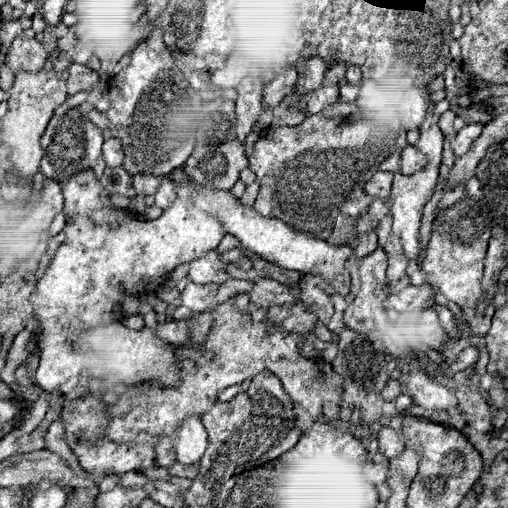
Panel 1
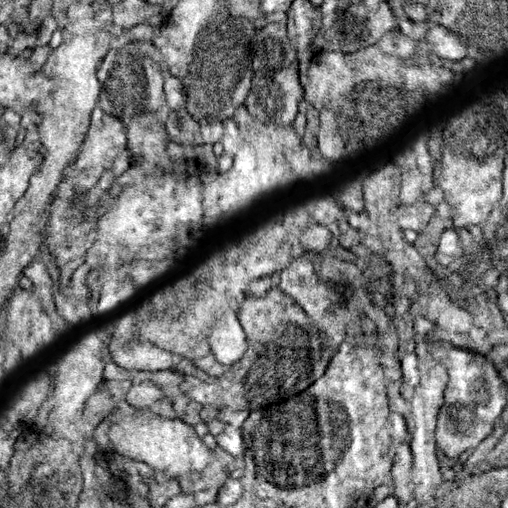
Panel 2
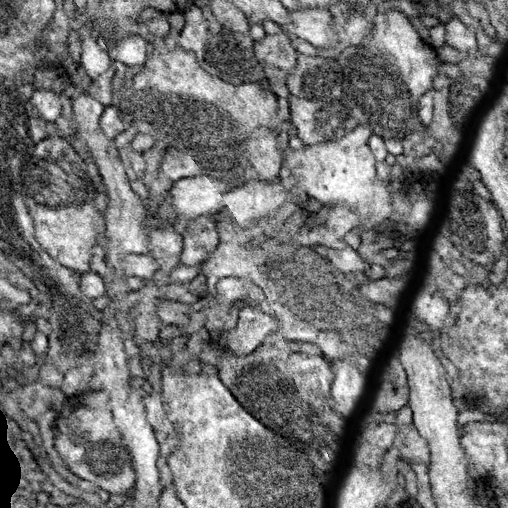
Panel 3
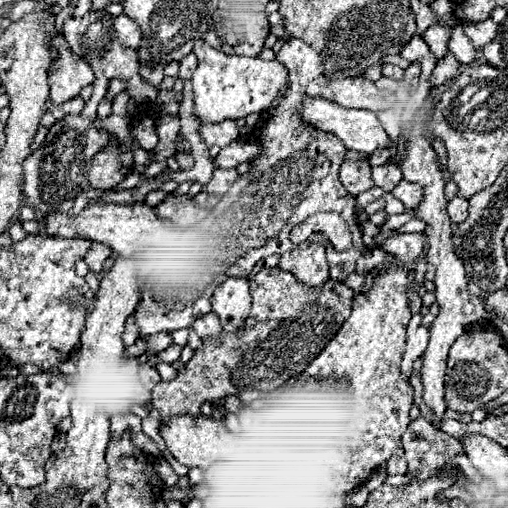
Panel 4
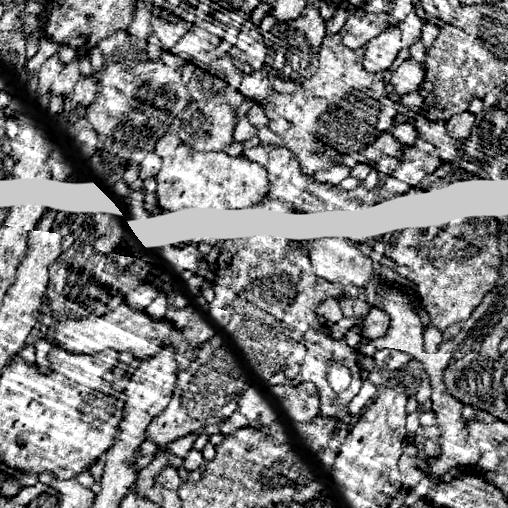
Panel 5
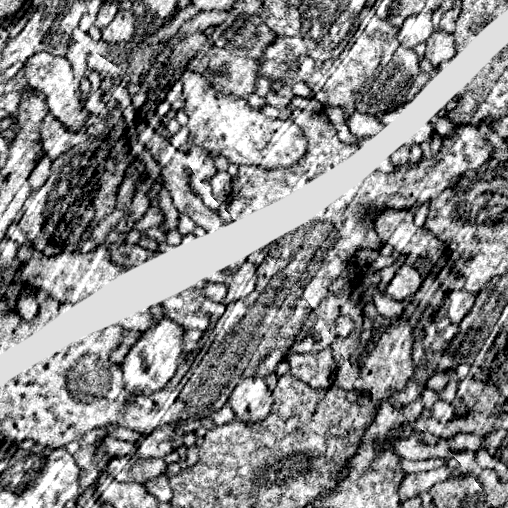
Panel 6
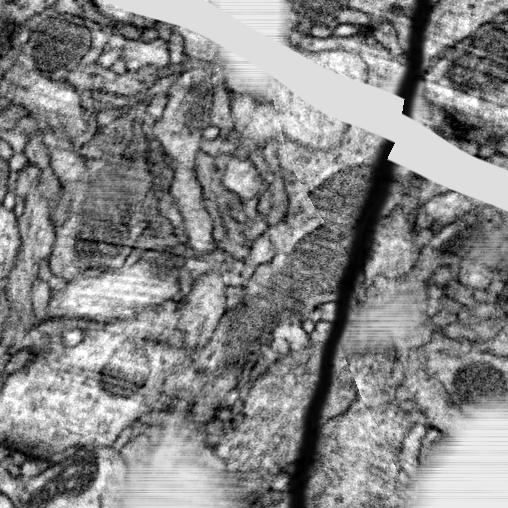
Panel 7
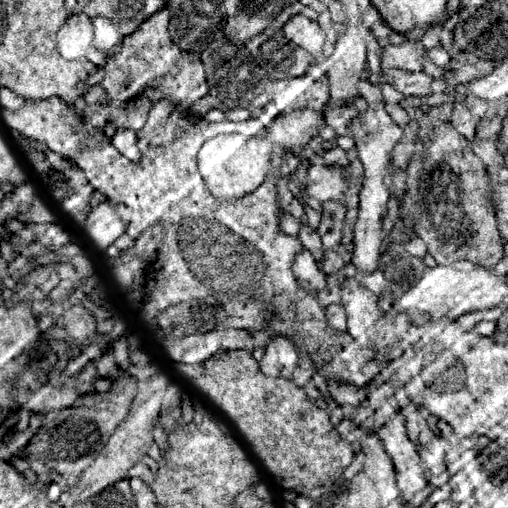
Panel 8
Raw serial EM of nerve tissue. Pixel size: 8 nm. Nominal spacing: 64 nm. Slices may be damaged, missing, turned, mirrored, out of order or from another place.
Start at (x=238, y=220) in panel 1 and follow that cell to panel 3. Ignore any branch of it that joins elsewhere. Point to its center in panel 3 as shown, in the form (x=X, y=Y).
(x=243, y=205)

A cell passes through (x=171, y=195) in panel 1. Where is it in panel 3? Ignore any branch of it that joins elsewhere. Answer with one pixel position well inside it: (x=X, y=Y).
(x=375, y=144)

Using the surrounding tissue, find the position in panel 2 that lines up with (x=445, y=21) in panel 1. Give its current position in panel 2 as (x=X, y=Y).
(x=501, y=0)

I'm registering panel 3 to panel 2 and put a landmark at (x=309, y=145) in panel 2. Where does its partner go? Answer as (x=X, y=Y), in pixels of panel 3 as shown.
(x=291, y=165)

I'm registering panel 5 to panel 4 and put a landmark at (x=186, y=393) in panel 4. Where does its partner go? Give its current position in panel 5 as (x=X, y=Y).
(x=213, y=498)

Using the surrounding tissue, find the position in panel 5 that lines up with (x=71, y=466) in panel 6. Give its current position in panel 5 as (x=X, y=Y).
(x=86, y=493)

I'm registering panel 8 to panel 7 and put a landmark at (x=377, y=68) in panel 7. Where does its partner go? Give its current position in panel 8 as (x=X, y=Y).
(x=187, y=159)

